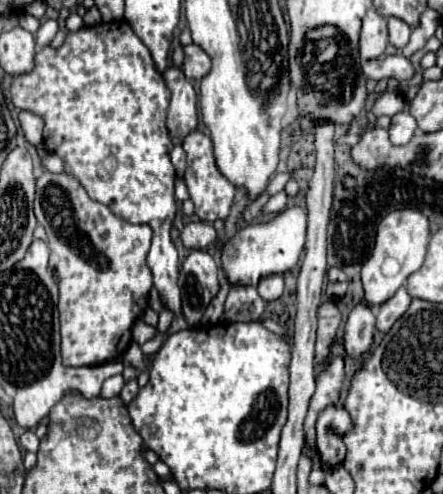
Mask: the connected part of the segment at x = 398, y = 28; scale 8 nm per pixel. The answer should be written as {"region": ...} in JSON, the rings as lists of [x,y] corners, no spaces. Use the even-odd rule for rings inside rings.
{"region":[[[389,18],[389,42],[391,42],[397,50],[401,50],[401,48],[407,46],[409,34],[411,34],[411,28],[409,28],[403,20],[399,20],[399,18]]]}

